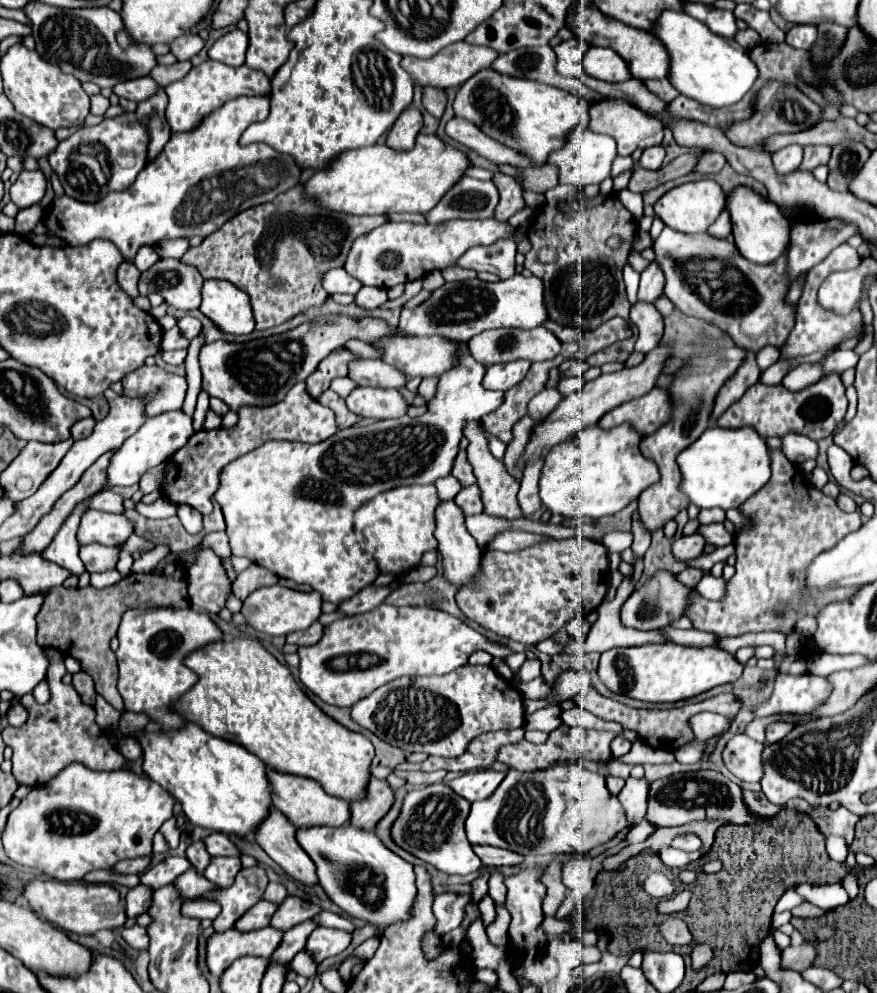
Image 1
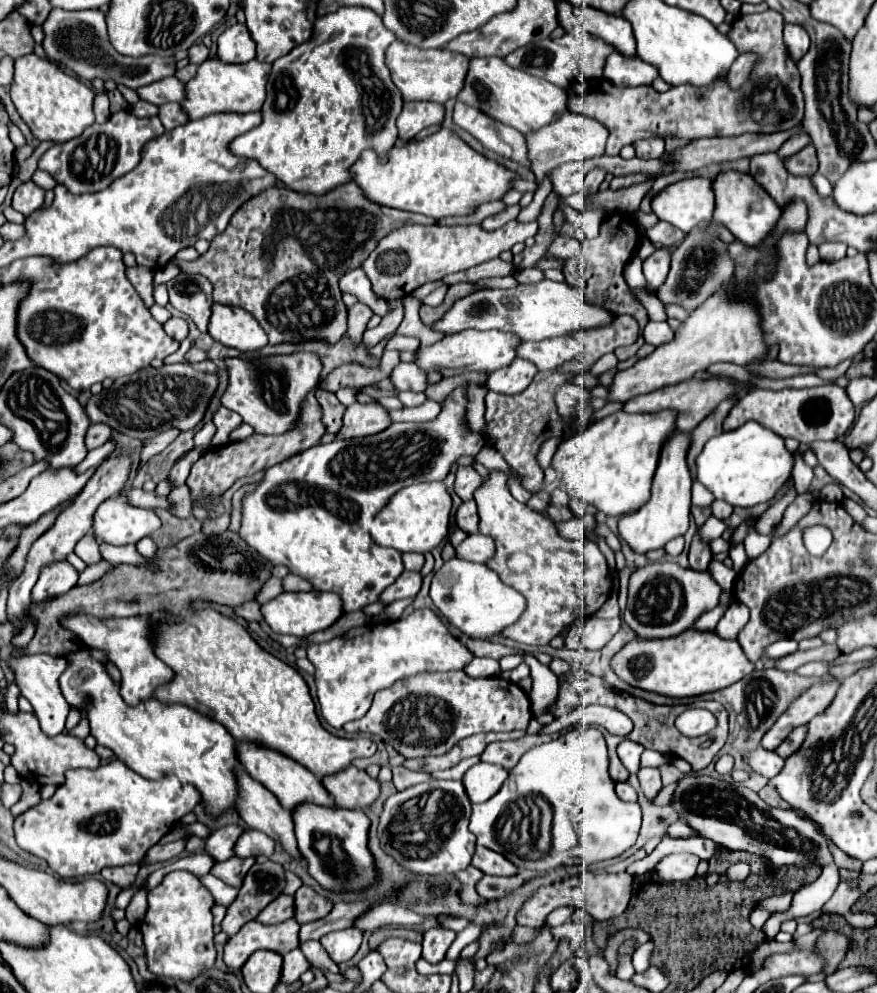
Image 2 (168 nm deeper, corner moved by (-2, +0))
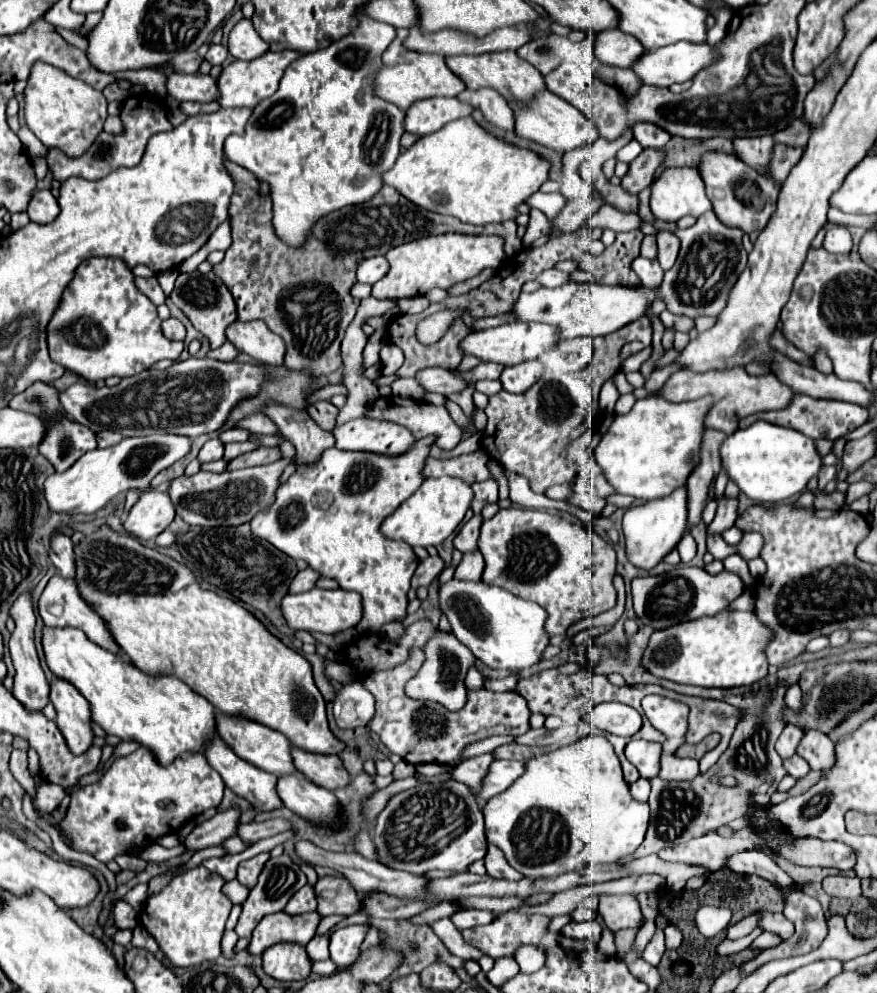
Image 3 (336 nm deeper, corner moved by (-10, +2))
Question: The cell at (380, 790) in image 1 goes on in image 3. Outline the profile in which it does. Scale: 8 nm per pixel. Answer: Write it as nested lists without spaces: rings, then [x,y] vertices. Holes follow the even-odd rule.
[[[292,747],[292,763],[298,773],[302,773],[312,783],[316,783],[328,791],[346,787],[350,783],[350,775],[342,767],[342,761],[338,759],[338,755],[308,753],[304,749]]]

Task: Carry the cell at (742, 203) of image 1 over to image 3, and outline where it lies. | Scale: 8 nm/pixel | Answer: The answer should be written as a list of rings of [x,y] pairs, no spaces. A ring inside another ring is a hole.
[[[708,151],[702,155],[698,165],[700,177],[706,185],[706,195],[712,201],[714,213],[718,219],[728,227],[740,227],[746,233],[762,231],[776,211],[776,199],[780,193],[780,185],[776,181],[770,181],[770,177],[760,175],[756,171],[750,171],[736,155]]]

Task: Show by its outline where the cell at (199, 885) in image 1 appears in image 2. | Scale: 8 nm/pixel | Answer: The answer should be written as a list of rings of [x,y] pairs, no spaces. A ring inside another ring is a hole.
[[[204,875],[204,877],[200,877],[200,883],[212,893],[212,897],[214,897],[214,901],[218,903],[218,905],[224,905],[224,907],[228,907],[234,899],[236,899],[236,895],[238,895],[238,889],[236,887],[230,887],[230,885],[226,885],[226,883],[222,883],[218,877],[214,877],[214,875]]]

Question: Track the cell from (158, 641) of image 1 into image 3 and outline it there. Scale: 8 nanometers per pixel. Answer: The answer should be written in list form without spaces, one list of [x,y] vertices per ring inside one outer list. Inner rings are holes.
[[[56,573],[48,581],[48,585],[46,585],[46,589],[44,589],[44,593],[42,593],[40,601],[38,601],[38,613],[40,613],[42,621],[44,621],[44,625],[48,625],[48,627],[76,627],[76,629],[82,629],[88,635],[90,641],[96,641],[98,645],[102,645],[108,651],[124,655],[124,651],[114,643],[112,635],[106,631],[106,623],[98,617],[98,613],[94,613],[94,609],[86,601],[82,601],[74,579],[60,577]]]

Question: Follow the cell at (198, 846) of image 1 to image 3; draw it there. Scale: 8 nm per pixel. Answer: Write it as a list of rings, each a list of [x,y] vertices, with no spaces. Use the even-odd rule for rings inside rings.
[[[268,819],[268,821],[252,821],[240,825],[238,835],[248,843],[256,843],[260,839],[284,833],[288,829],[292,829],[292,823],[288,819]]]

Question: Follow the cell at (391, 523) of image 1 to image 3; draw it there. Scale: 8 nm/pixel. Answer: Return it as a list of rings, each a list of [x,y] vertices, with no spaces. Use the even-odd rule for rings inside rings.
[[[440,477],[440,479],[426,479],[412,497],[408,497],[392,515],[388,515],[380,527],[380,531],[390,539],[400,539],[412,547],[430,547],[440,545],[448,539],[454,529],[464,519],[470,503],[474,499],[474,491],[470,483],[454,477]]]

